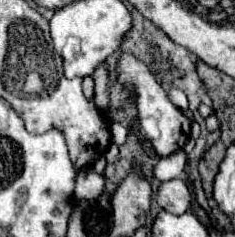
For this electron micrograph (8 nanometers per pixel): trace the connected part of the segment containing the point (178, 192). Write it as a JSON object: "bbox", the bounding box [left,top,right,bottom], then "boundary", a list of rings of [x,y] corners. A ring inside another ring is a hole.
{"bbox":[156,179,190,215],"boundary":[[[172,179],[160,185],[158,193],[156,193],[156,201],[158,205],[174,215],[182,215],[190,209],[190,191],[186,187],[186,183],[182,179]]]}

